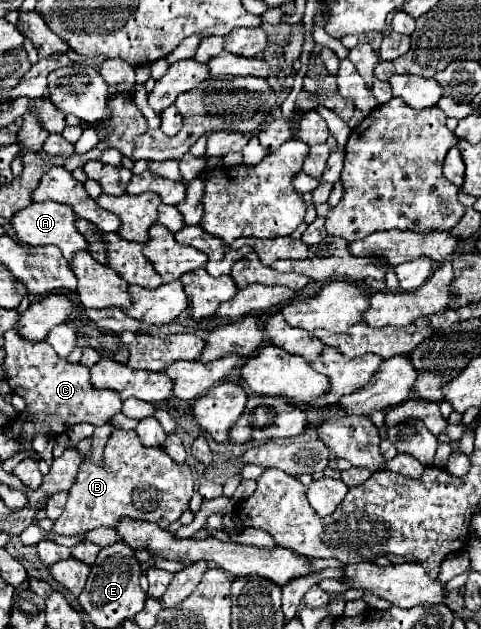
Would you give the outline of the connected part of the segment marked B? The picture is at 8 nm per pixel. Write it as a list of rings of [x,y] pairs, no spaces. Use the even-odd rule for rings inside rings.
[[[114,429],[102,455],[102,465],[82,461],[76,481],[68,491],[64,513],[54,521],[54,533],[78,535],[96,527],[112,527],[122,515],[154,521],[168,529],[188,509],[194,493],[192,471],[186,463],[176,463],[162,447],[144,447],[134,431]]]

